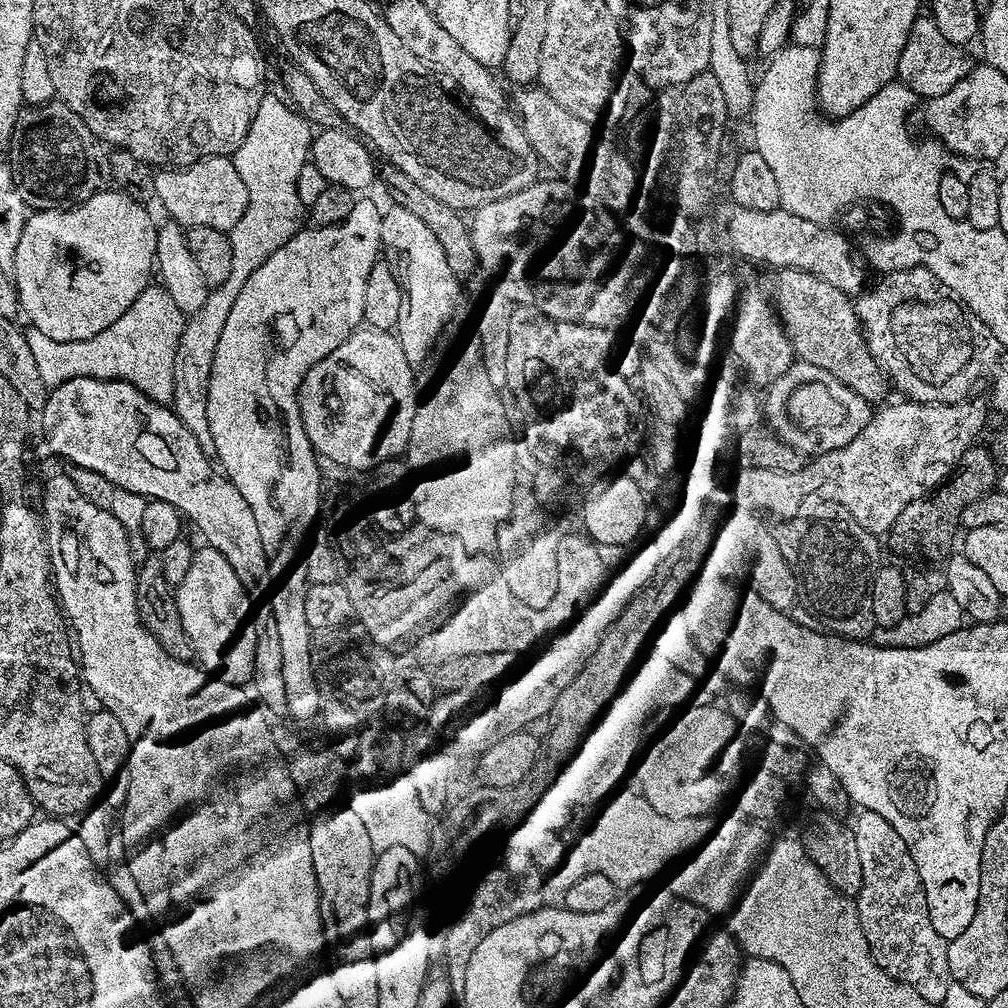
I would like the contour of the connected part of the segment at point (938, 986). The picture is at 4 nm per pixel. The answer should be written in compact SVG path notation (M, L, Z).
M861 809L857 815L859 816L857 820L853 821L852 825L855 830L858 859L862 862L862 886L854 897L854 903L858 914L858 922L862 926L862 934L866 934L866 942L870 946L870 954L874 958L876 965L886 974L890 974L895 980L902 982L906 986L914 986L914 990L918 990L918 994L922 994L922 998L926 998L926 1002L934 1002L940 1006L946 996L948 983L952 980L950 958L948 957L948 941L942 938L942 934L938 934L938 930L934 930L934 922L930 922L930 910L926 906L926 890L924 889L922 878L918 878L918 866L914 866L914 858L910 858L910 850L906 850L906 842L899 837L892 823L887 822L886 819L874 811Z

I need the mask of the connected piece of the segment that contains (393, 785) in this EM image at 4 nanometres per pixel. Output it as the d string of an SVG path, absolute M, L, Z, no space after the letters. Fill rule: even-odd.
M397 774L377 788L356 788L349 794L346 807L354 810L370 833L370 846L376 853L402 846L418 858L427 857L434 820L419 801L418 793L407 774Z

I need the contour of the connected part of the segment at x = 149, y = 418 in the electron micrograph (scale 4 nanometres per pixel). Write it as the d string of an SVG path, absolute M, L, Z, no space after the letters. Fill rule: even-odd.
M72 378L70 382L62 382L57 388L51 389L42 419L44 436L54 455L68 460L69 465L77 464L86 470L94 470L94 474L102 474L102 478L110 481L121 493L129 492L132 496L144 496L148 500L170 502L170 506L179 508L181 517L187 523L189 520L204 535L203 543L218 550L218 554L222 554L222 558L230 562L248 599L255 602L251 621L256 641L254 670L250 681L251 687L256 687L255 699L269 713L283 713L286 709L286 685L282 683L282 650L278 639L278 625L274 623L272 601L269 599L272 579L262 537L258 535L258 522L254 519L250 506L246 506L246 498L238 494L238 490L223 471L218 470L217 465L203 452L197 439L183 425L182 419L176 416L171 407L154 402L146 394L142 394L142 390L130 386L130 382L98 378Z

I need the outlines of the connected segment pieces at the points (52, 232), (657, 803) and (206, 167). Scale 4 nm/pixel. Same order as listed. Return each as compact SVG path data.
M105 190L89 198L84 204L79 204L76 208L55 208L49 212L33 211L25 222L25 230L22 232L22 240L18 245L17 252L17 274L14 281L14 291L18 301L18 308L21 313L28 315L28 324L33 328L42 330L49 338L54 338L58 342L78 342L86 338L94 338L94 334L102 334L106 326L118 322L126 310L142 294L144 288L149 287L148 271L153 271L156 262L156 229L157 221L152 221L149 209L136 200L129 198L125 192L119 190Z
M695 704L685 707L679 713L681 716L649 748L647 745L643 749L634 768L634 777L636 776L637 782L640 783L640 795L646 798L650 806L654 806L654 810L658 810L658 814L675 820L691 816L707 817L728 795L733 795L732 787L736 783L737 787L742 780L740 771L744 768L744 744L740 741L741 733L738 731L736 720L723 707Z
M207 156L185 168L157 171L156 200L185 230L210 226L219 232L228 232L248 209L246 182L242 182L232 156Z

